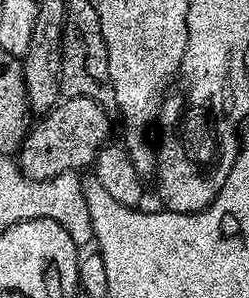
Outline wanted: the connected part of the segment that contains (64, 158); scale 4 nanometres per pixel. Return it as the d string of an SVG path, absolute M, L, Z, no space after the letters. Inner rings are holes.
M64 98L51 112L31 125L18 153L21 171L31 180L51 180L63 172L81 170L93 163L96 153L109 143L112 124L105 105L88 98Z

